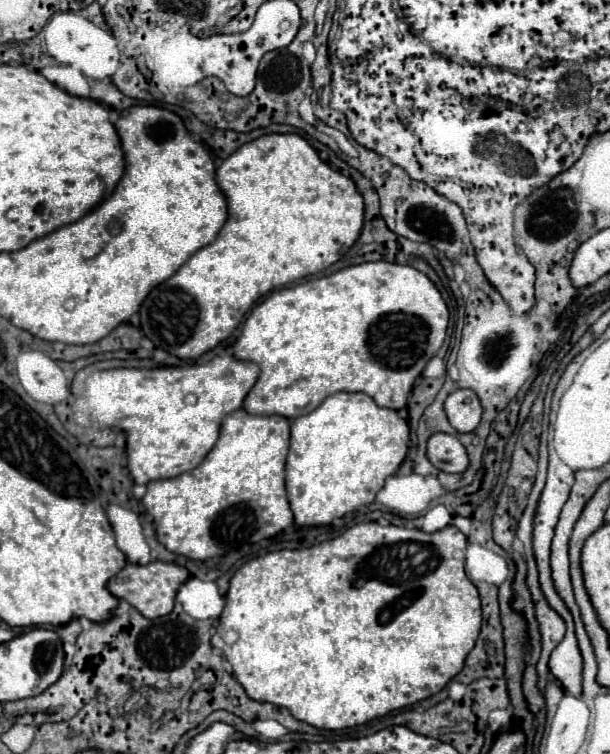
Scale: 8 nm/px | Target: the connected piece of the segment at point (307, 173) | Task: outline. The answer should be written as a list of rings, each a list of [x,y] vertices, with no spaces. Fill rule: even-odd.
[[[266,134],[230,154],[216,168],[216,182],[226,196],[228,220],[216,240],[198,250],[180,270],[156,286],[140,306],[140,328],[156,346],[182,360],[198,358],[226,340],[246,312],[270,290],[322,272],[338,262],[356,242],[364,224],[364,200],[348,176],[322,162],[298,134]]]

